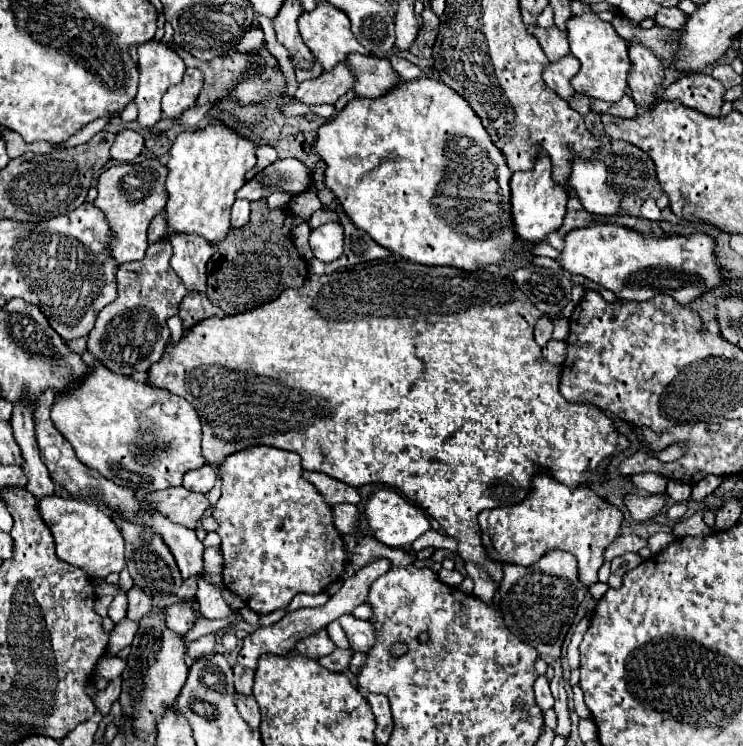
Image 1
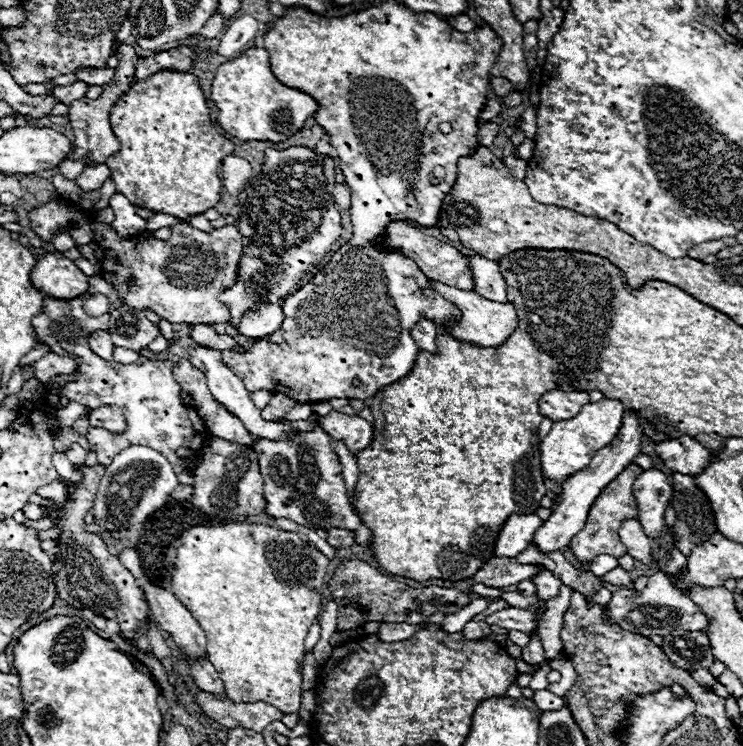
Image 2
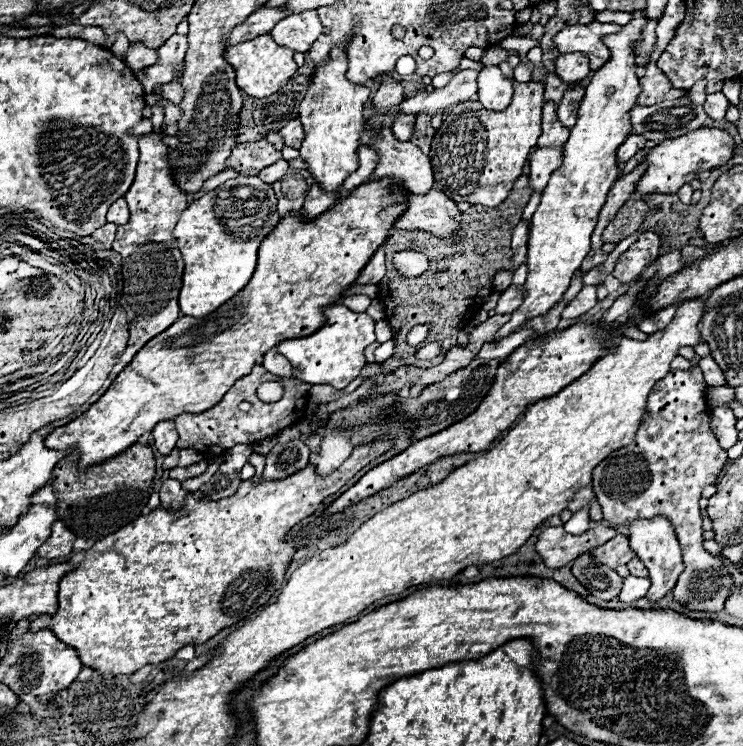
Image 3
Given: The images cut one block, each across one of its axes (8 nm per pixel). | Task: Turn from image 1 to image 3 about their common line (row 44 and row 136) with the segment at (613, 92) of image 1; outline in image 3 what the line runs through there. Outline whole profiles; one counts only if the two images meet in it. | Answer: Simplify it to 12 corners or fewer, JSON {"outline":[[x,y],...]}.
{"outline":[[646,10],[602,42],[530,220],[526,298],[496,340],[548,312],[590,252],[640,96]]}

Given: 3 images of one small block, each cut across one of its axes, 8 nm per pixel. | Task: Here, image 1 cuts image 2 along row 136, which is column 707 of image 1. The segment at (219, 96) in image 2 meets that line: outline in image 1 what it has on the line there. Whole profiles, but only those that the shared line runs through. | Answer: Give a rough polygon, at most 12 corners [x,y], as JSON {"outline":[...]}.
{"outline":[[616,224],[564,236],[556,262],[620,300],[680,304],[722,282],[714,240]]}

